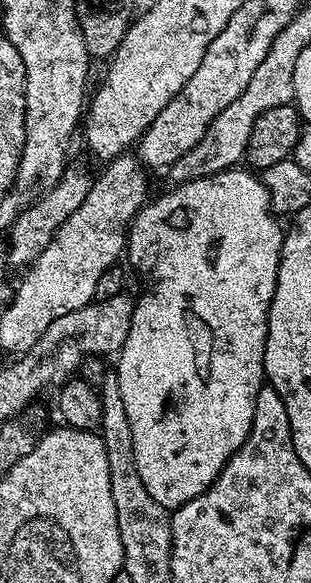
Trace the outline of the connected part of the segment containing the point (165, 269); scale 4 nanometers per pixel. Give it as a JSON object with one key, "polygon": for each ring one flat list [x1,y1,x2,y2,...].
{"polygon":[[246,167,226,168,212,176,202,176,196,180,187,180,184,184,175,184,172,189,172,192,167,192,156,200,154,197,144,204,131,222,125,256,126,259,131,259,132,266,143,275,147,289,135,300,133,326,129,326,129,338,125,338,125,346,117,354,119,365,114,365,113,368,119,375,121,402,125,402,125,414,129,414,129,430,133,430,133,458,137,462,137,474,141,474,141,482,145,482,145,490,149,490,149,495,168,510,180,508,185,502,200,496,223,473,223,467,245,443,253,426,257,394,265,387,263,359,267,341,267,319,275,293,279,255,285,235,284,229,279,229,280,221,271,210,269,194,262,179]]}

